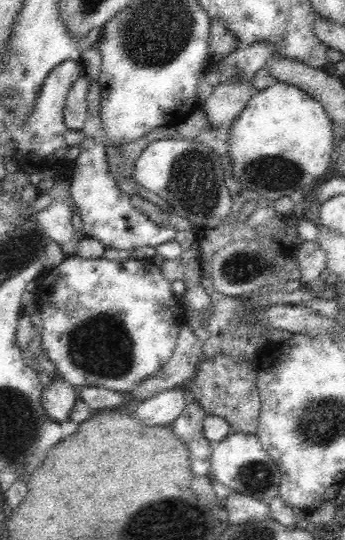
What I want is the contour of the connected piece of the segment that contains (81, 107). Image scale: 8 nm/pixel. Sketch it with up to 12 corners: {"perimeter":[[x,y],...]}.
{"perimeter":[[82,75],[67,93],[67,129],[79,131],[87,119],[89,77]]}

